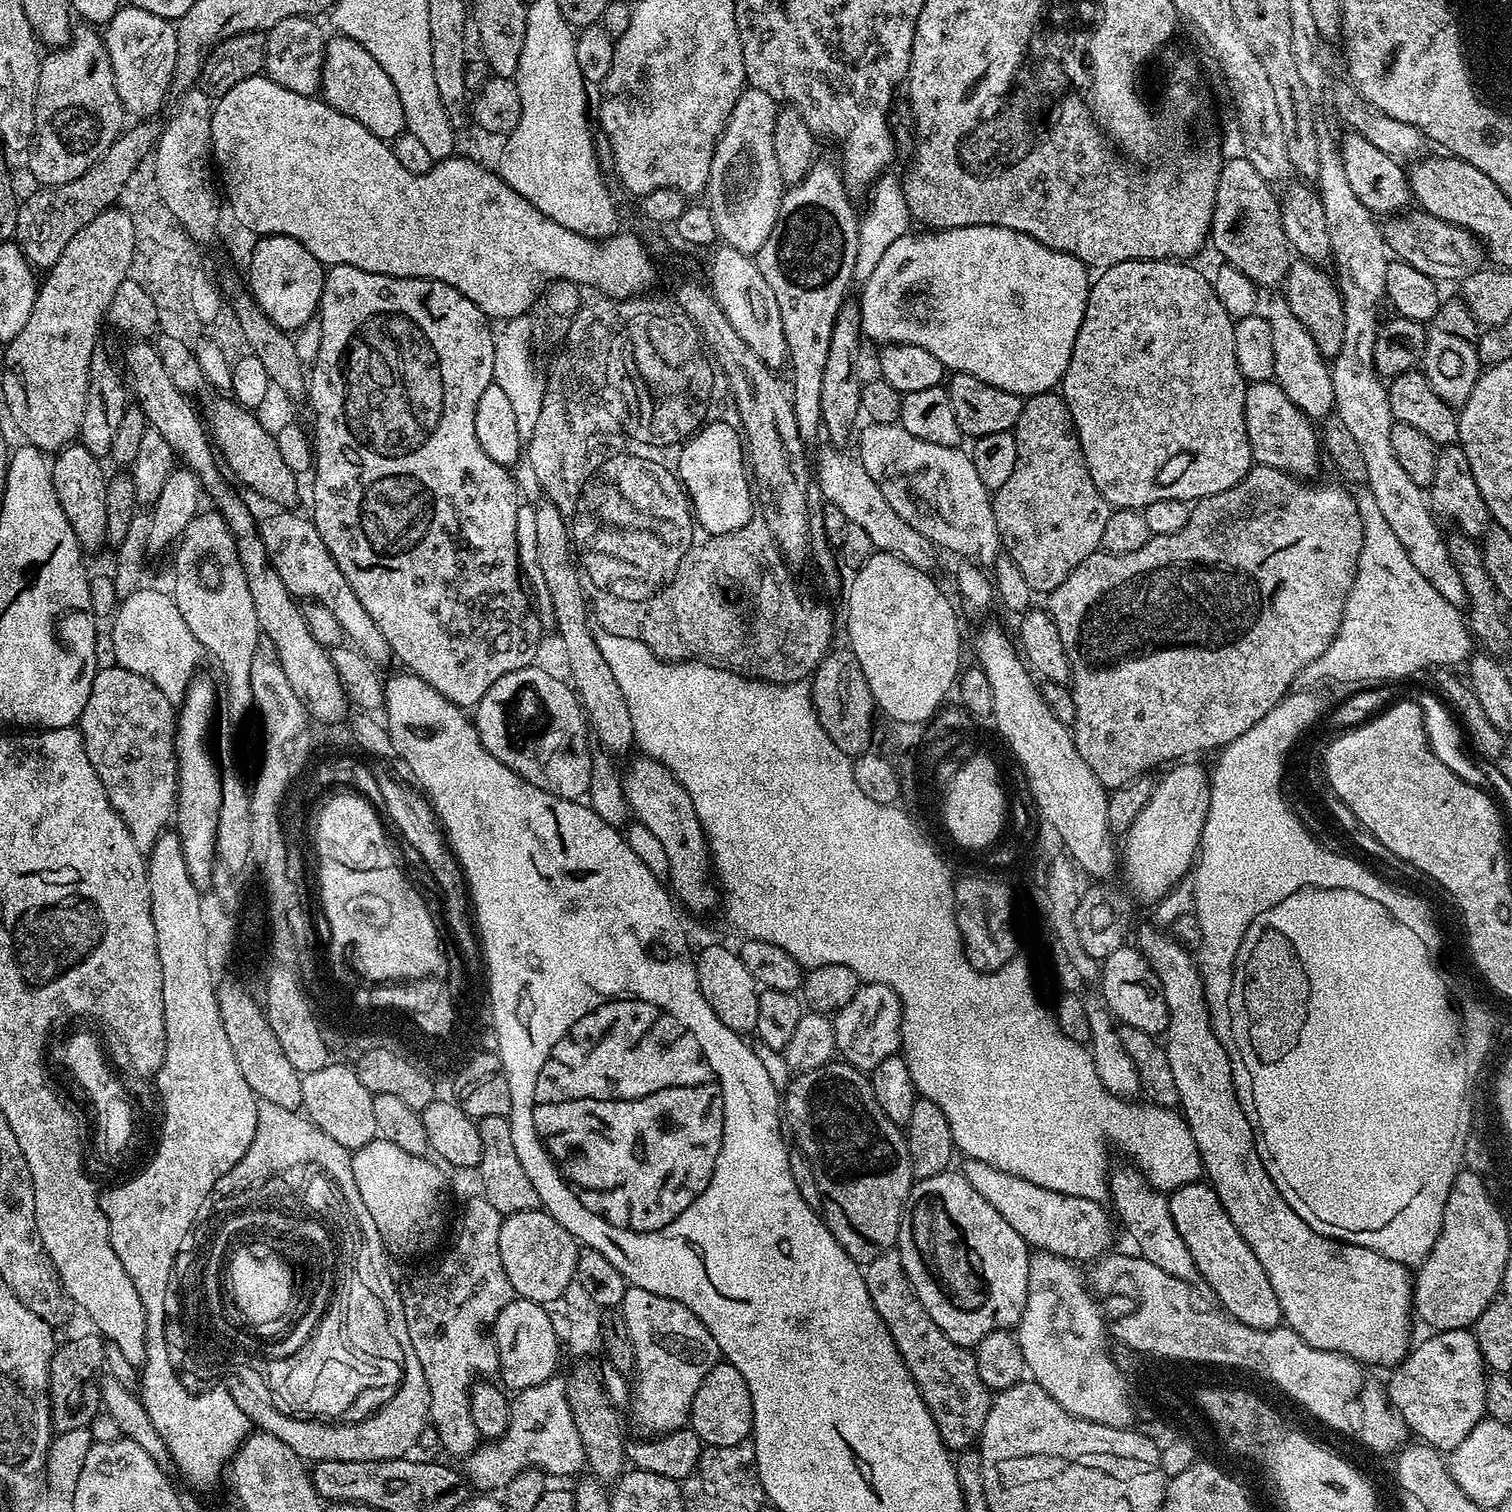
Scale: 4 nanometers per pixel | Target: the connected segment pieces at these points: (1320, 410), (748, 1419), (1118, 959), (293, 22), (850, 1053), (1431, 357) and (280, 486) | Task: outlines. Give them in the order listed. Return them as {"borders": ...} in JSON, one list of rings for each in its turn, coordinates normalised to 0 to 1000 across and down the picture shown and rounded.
{"borders":[[[[849,195],[844,196],[839,201],[837,211],[840,216],[840,224],[843,229],[843,245],[841,248],[845,255],[849,259],[851,263],[858,269],[868,279],[873,279],[875,275],[881,275],[884,264],[881,255],[881,244],[879,239],[872,231],[869,224],[866,224],[866,218],[856,210],[856,205],[853,205]]],[[[475,901],[464,911],[462,922],[459,922],[456,944],[460,946],[464,956],[474,958],[475,956],[488,956],[493,954],[497,948],[499,930],[496,925],[496,917],[488,906],[481,901]]],[[[741,626],[727,638],[727,661],[741,678],[751,679],[761,685],[769,684],[772,681],[772,669],[769,652],[753,626]]],[[[190,11],[176,21],[175,48],[177,52],[200,63],[209,63],[212,60],[214,52],[216,23],[208,14],[208,13],[202,11]]],[[[569,650],[562,663],[554,667],[550,676],[555,700],[572,710],[575,710],[584,701],[595,696],[597,665],[594,657],[589,652]]],[[[956,198],[951,208],[948,208],[948,210],[944,212],[944,223],[942,227],[940,245],[946,255],[948,255],[948,261],[951,261],[951,263],[954,263],[954,266],[956,266],[960,270],[965,271],[968,270],[970,263],[972,263],[972,258],[975,258],[976,251],[980,245],[980,239],[976,233],[976,211],[972,208],[968,198],[962,198]]],[[[148,261],[141,261],[141,265],[135,267],[136,280],[139,284],[142,296],[147,302],[147,306],[151,306],[150,312],[157,315],[164,323],[167,323],[172,328],[181,331],[183,335],[193,335],[196,331],[196,313],[189,308],[189,305],[185,302],[183,289],[179,285],[175,284],[173,278],[169,276],[169,272],[165,271],[155,264]]]]}

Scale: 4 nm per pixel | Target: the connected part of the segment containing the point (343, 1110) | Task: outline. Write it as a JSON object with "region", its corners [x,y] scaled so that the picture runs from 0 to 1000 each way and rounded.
{"region":[[[221,704],[199,711],[200,733],[206,743],[218,750],[221,755],[235,761],[249,753],[247,745],[247,723],[237,716],[237,710],[229,704]]]}

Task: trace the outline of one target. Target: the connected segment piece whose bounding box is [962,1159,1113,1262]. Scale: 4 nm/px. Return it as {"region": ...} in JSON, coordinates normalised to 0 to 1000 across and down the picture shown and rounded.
{"region":[[[638,767],[637,769],[636,776],[639,782],[642,782],[642,784],[644,784],[644,787],[647,787],[647,790],[649,790],[649,792],[652,792],[652,795],[655,795],[655,798],[671,811],[671,813],[673,813],[681,826],[696,828],[710,835],[729,831],[735,826],[733,825],[735,823],[736,805],[728,794],[692,787],[649,767]]]}

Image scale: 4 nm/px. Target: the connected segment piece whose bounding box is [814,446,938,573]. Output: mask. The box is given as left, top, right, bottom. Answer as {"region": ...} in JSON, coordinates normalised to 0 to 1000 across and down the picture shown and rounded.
{"region":[[[551,295],[546,296],[542,299],[542,305],[540,307],[539,305],[538,307],[538,318],[543,322],[546,331],[554,335],[554,337],[557,337],[557,340],[560,340],[562,347],[570,348],[570,351],[573,351],[573,353],[575,353],[575,358],[579,364],[588,365],[602,372],[602,374],[616,379],[616,375],[619,373],[619,367],[620,367],[619,360],[615,358],[615,356],[607,353],[607,351],[604,351],[604,348],[597,345],[597,343],[594,343],[594,340],[591,340],[589,332],[586,332],[586,329],[583,329],[583,324],[581,321],[581,319],[578,319],[578,316],[575,316],[575,313],[573,313],[573,311],[565,301],[560,302],[560,298]]]}

